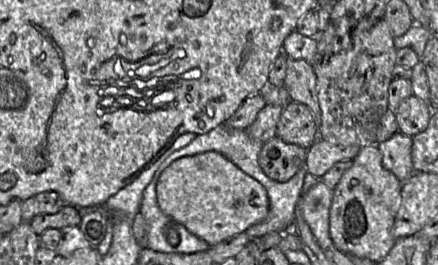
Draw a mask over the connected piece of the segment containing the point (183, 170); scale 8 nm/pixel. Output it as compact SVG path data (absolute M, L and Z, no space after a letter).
M205 151L173 161L159 176L156 197L165 215L211 247L264 221L270 207L265 187L216 151Z

